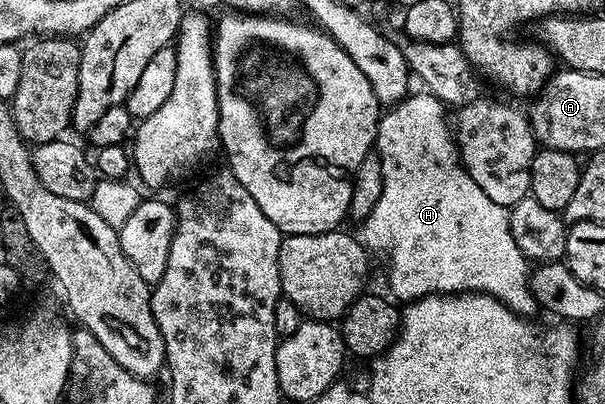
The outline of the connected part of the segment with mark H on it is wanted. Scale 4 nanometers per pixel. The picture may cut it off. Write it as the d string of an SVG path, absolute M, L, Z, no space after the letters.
M424 90L418 92L418 96L410 94L398 104L392 105L382 115L381 121L377 123L375 151L380 156L383 166L383 194L379 194L379 202L375 202L375 210L371 210L367 219L360 221L360 241L370 253L376 254L378 252L379 255L385 256L386 262L389 263L389 288L394 292L392 295L398 301L408 302L424 296L436 296L451 292L486 292L488 296L493 296L499 302L503 302L512 312L517 312L526 318L532 317L534 315L532 312L538 311L539 305L536 298L533 297L533 291L529 285L531 264L519 250L519 246L515 246L515 238L511 238L509 208L504 204L491 202L491 198L487 198L487 194L483 194L483 190L479 190L479 186L475 186L475 178L471 178L471 174L467 174L467 170L461 165L461 154L457 151L450 121L449 124L445 121L446 105Z

